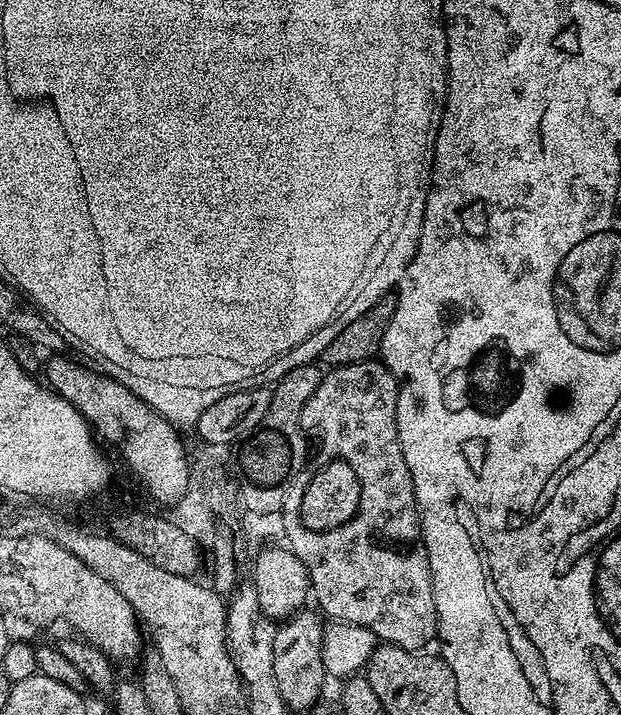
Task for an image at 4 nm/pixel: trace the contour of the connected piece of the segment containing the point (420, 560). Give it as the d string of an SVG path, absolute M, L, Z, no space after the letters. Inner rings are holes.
M376 358L360 364L341 364L324 372L318 390L314 390L306 406L302 406L300 426L305 433L313 432L320 439L320 452L325 461L344 460L353 467L361 484L360 508L352 520L328 532L306 529L299 516L305 485L299 482L287 489L282 517L284 532L289 540L287 543L302 566L306 566L310 592L314 600L320 603L319 611L332 620L368 628L376 635L377 641L416 654L427 649L424 647L431 640L435 641L438 633L430 562L420 537L420 511L416 509L414 482L398 442L396 386L394 374Z

